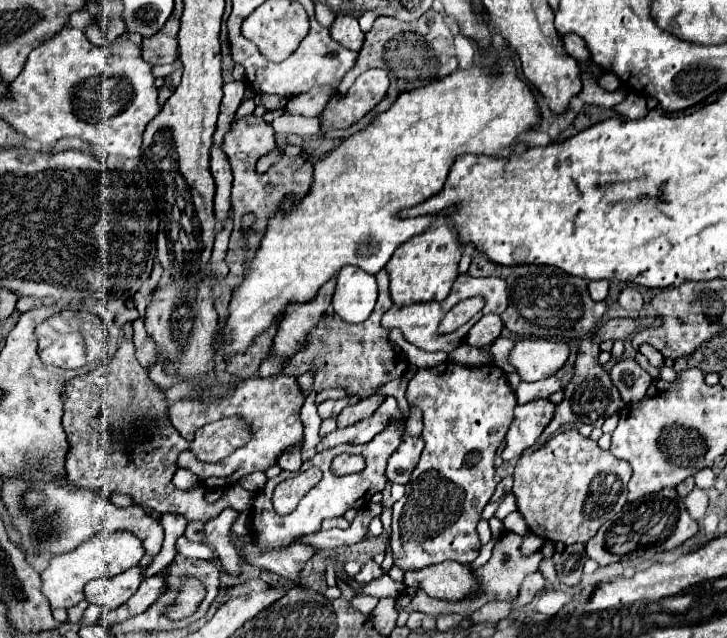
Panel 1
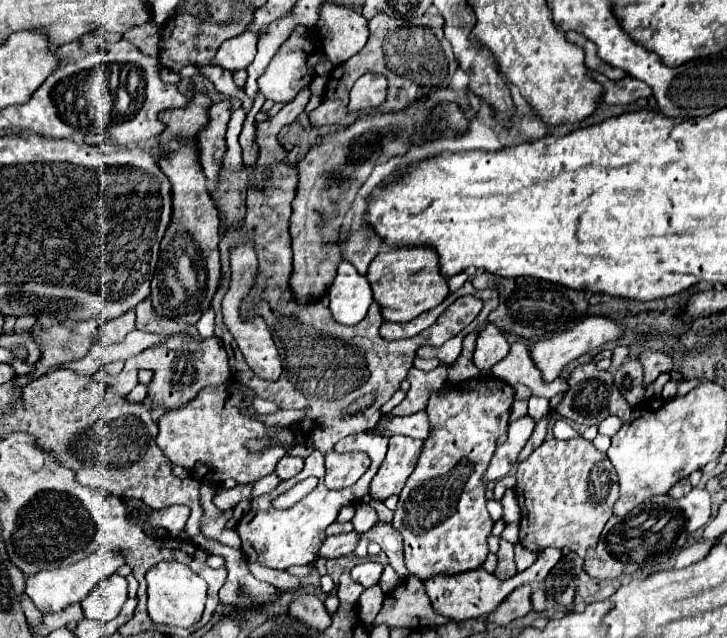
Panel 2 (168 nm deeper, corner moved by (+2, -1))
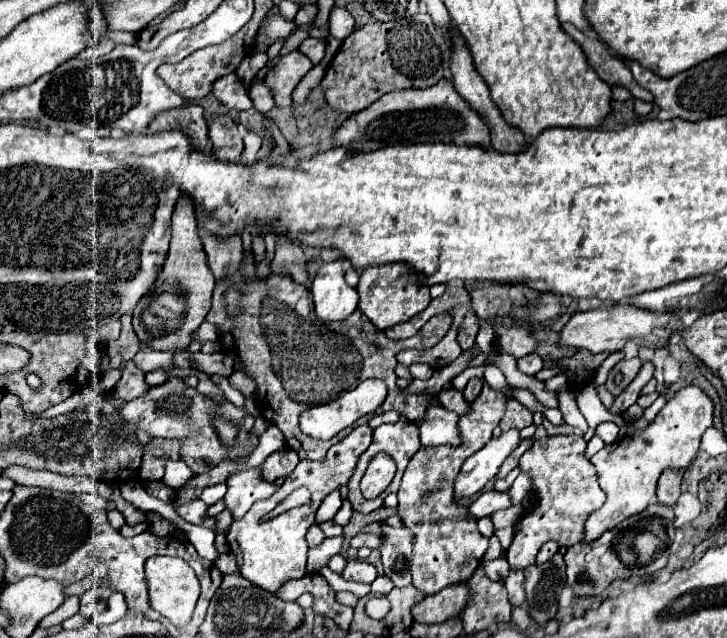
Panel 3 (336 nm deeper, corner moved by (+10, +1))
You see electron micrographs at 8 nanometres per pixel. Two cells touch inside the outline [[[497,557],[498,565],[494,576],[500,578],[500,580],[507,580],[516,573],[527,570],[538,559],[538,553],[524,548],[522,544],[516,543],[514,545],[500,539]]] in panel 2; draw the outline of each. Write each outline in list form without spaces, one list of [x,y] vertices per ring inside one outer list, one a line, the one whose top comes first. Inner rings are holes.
[[[500,539],[499,550],[497,552],[498,565],[494,572],[494,576],[500,580],[512,578],[517,573],[515,563],[515,545]]]
[[[515,544],[515,563],[517,567],[517,573],[527,570],[536,559],[538,559],[538,553],[524,548],[522,544]]]

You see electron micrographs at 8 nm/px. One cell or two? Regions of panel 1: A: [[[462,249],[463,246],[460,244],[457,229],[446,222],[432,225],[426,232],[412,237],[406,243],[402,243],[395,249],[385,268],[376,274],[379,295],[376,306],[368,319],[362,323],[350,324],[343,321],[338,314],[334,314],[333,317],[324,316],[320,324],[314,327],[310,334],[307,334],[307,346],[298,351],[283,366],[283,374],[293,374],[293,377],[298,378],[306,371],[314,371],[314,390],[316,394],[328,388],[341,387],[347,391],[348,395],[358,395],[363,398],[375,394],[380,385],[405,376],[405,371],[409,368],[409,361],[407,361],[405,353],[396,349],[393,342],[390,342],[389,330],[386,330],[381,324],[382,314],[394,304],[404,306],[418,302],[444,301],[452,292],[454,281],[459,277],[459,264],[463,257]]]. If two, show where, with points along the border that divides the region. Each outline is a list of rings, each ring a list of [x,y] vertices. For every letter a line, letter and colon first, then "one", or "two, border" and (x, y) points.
A: two, border (385, 267), (389, 277), (390, 298), (395, 303)

